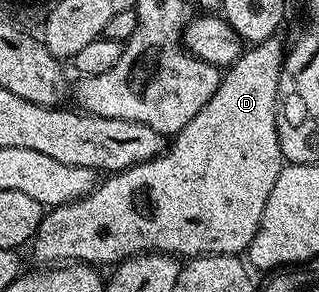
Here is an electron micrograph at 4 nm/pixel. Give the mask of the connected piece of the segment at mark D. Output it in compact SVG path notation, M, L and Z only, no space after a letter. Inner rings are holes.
M279 35L271 36L259 44L252 44L235 60L235 64L220 76L217 91L213 91L213 99L193 115L185 127L170 138L169 144L159 156L149 159L145 163L137 163L128 169L121 169L117 173L104 176L96 184L91 193L75 202L67 205L59 205L55 208L48 208L43 214L43 222L34 235L33 246L35 245L35 257L44 266L51 267L56 263L82 263L96 267L114 266L120 261L126 261L128 257L135 257L138 253L169 253L179 259L194 259L197 257L222 257L224 255L242 254L253 243L253 235L257 235L257 227L261 223L261 215L265 215L265 203L273 192L273 183L277 183L277 175L281 175L284 167L283 156L281 155L281 143L277 135L277 94L279 91L279 72L283 66L285 56L285 41Z

